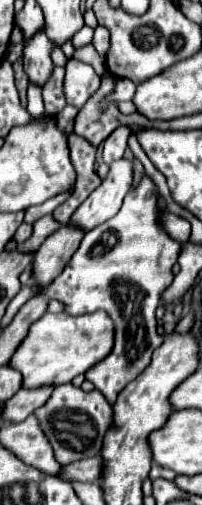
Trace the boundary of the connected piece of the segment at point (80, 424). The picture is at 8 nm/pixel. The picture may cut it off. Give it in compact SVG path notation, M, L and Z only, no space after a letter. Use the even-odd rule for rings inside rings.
M62 384L56 388L56 394L40 408L36 410L36 416L42 424L44 434L52 442L56 460L60 464L70 464L82 458L92 458L100 454L102 442L106 432L112 428L112 406L108 400L98 392L84 392L80 388L74 388L72 384Z

